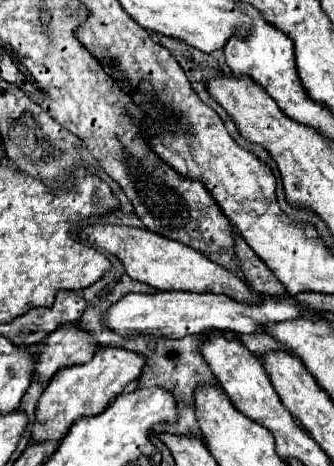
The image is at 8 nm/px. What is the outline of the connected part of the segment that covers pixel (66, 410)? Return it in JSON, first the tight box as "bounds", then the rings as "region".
{"bounds":[30,348,144,442],"region":[[[98,348],[94,358],[88,364],[70,366],[56,374],[50,384],[44,388],[38,406],[36,406],[36,422],[32,426],[30,442],[60,442],[74,420],[82,416],[98,416],[102,414],[110,402],[130,390],[136,390],[136,380],[144,368],[144,358],[128,352],[124,348]]]}

